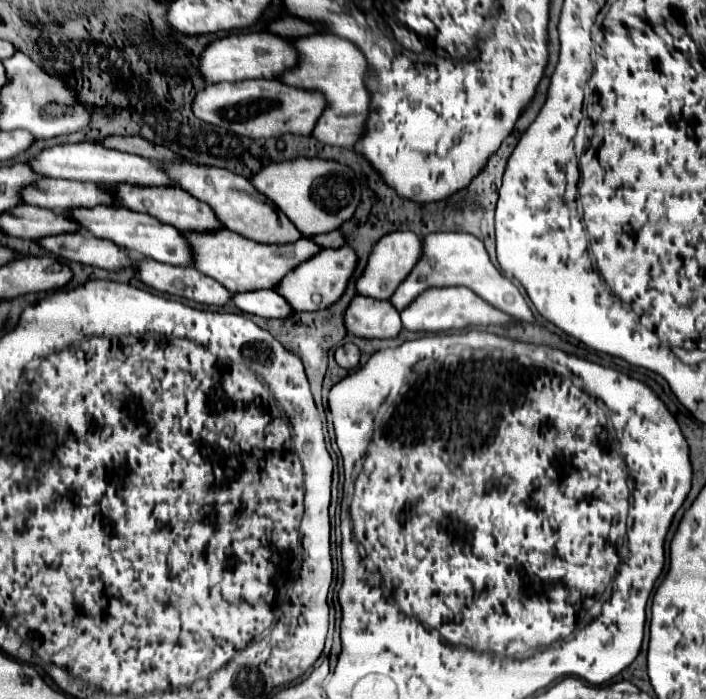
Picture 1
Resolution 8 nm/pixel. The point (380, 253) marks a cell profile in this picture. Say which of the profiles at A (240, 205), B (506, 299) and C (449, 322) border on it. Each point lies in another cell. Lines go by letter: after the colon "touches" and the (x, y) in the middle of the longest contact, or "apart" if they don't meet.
A: apart
B: touches (411, 270)
C: apart

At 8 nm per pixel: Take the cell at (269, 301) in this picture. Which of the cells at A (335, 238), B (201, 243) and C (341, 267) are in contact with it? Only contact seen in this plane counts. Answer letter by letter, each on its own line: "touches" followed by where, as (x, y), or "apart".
A: apart
B: touches (253, 291)
C: touches (285, 298)

